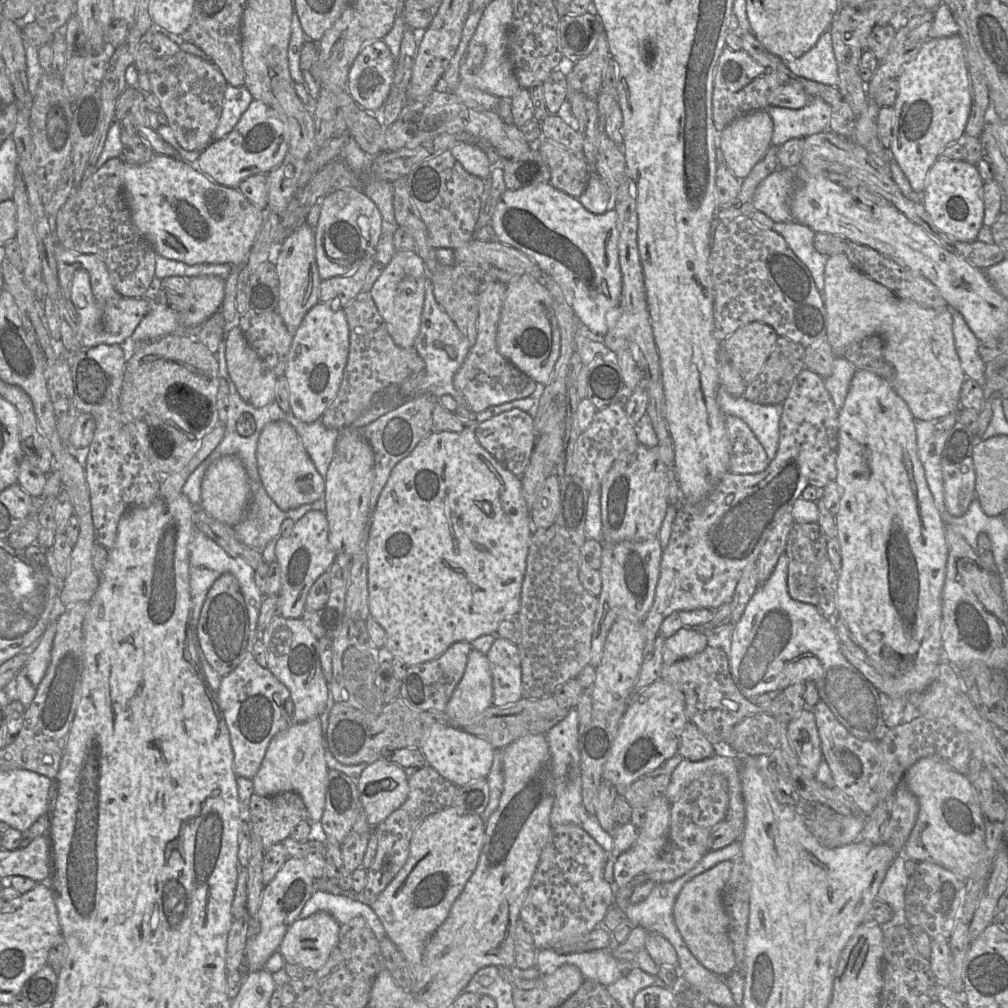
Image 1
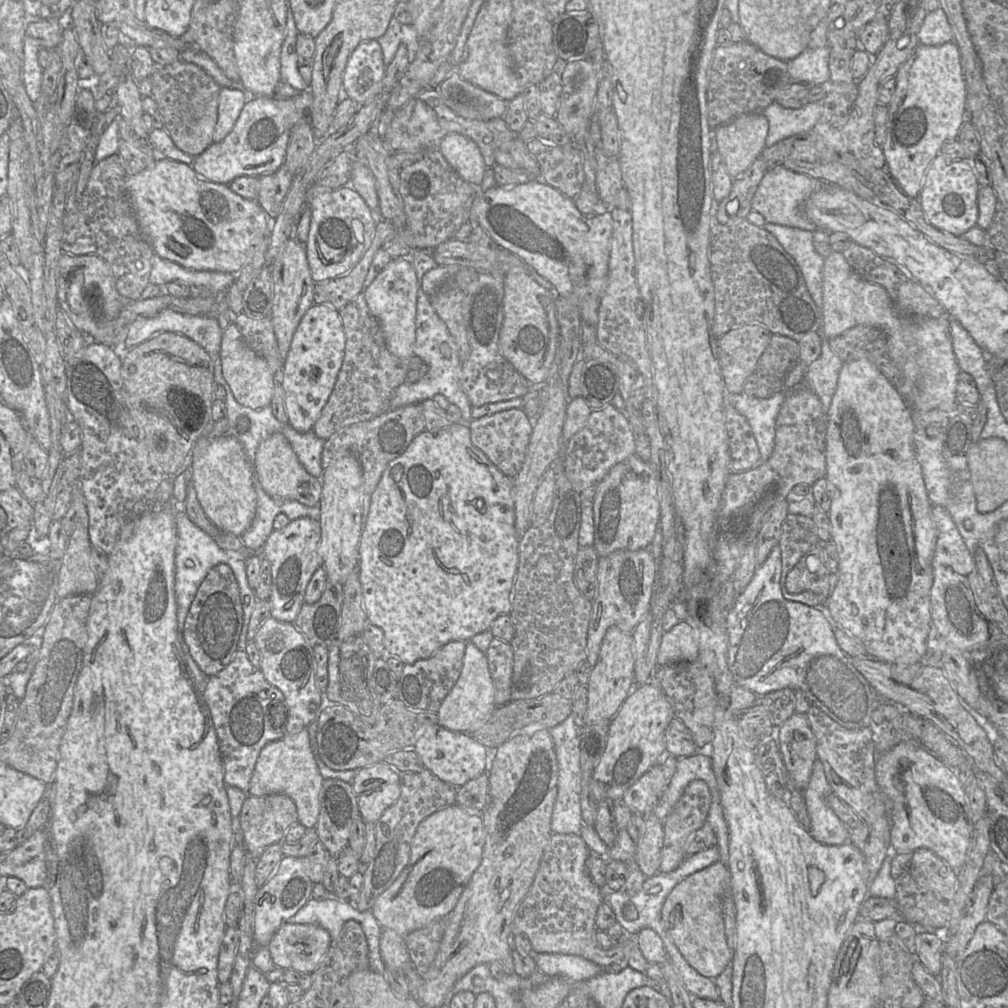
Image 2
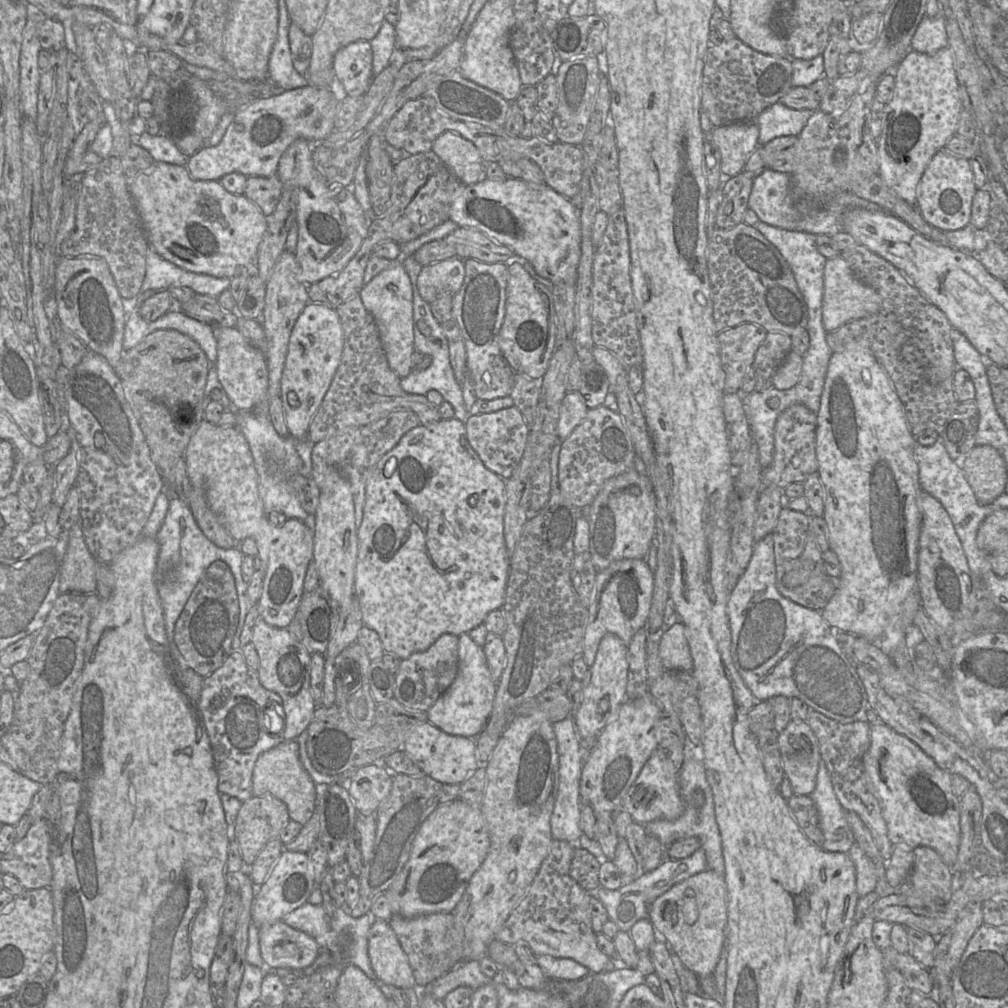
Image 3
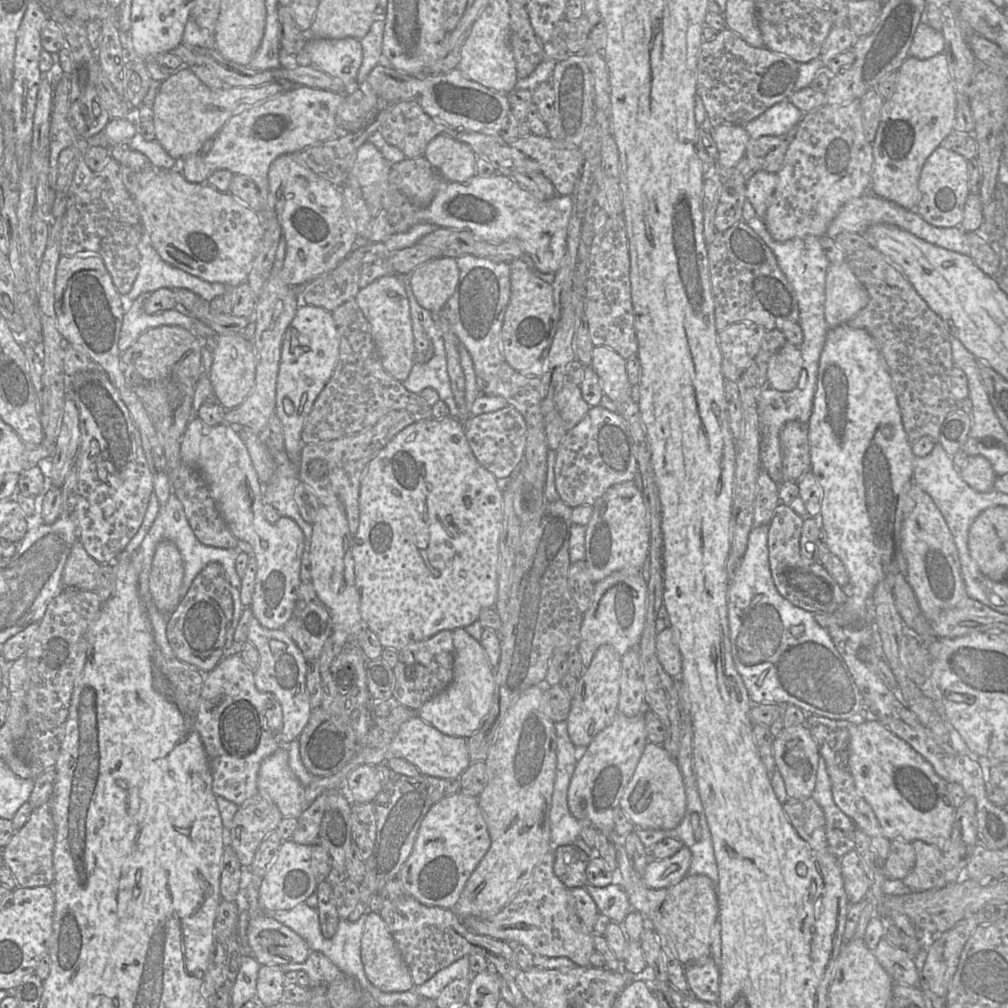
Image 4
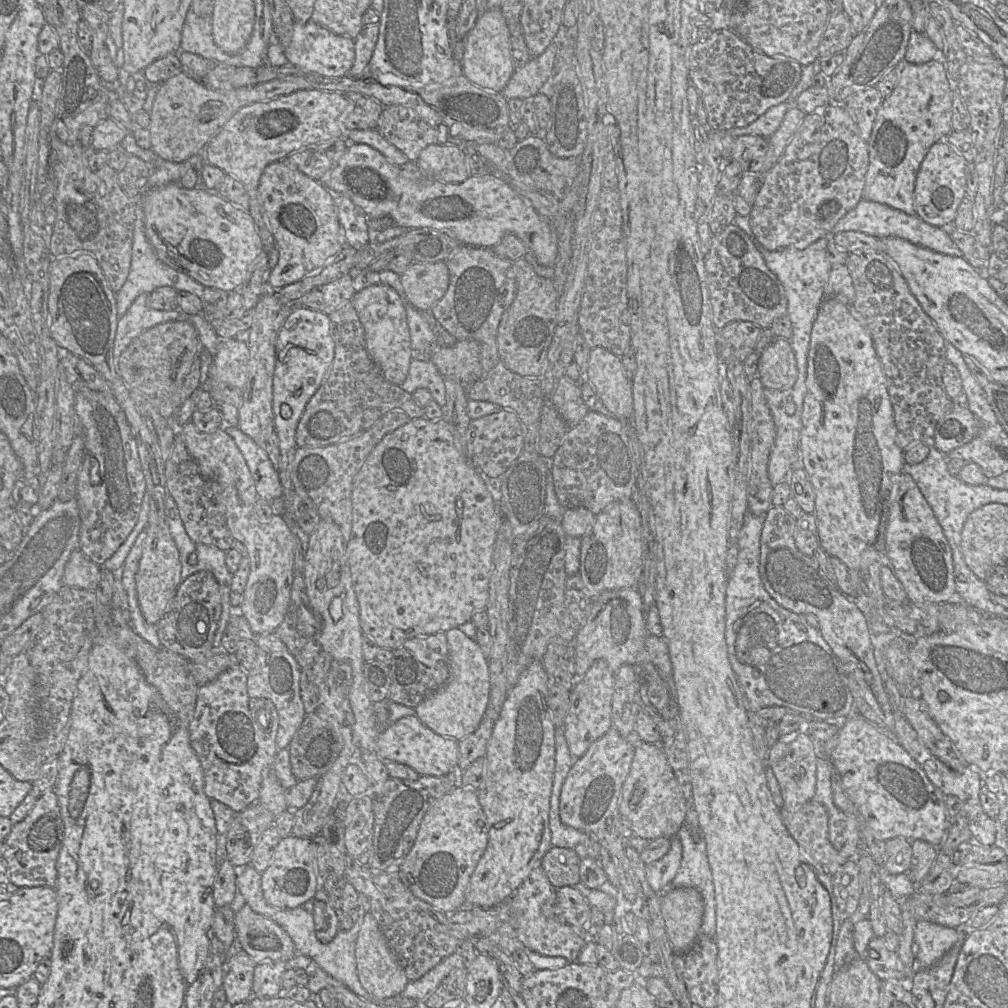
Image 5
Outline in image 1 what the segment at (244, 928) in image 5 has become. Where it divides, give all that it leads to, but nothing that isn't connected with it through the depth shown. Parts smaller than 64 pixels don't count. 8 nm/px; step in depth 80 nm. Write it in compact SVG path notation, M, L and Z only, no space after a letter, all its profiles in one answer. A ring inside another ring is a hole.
M320 911L305 919L297 919L287 930L278 951L285 963L299 965L305 970L319 970L328 960L338 942L341 925L327 912Z

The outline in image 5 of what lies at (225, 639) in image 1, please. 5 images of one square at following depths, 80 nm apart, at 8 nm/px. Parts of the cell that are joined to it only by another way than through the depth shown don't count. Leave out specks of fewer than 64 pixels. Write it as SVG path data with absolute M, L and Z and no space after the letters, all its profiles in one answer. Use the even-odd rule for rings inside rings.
M200 571L182 581L162 618L157 622L157 634L162 647L193 663L205 663L211 656L213 639L221 617L219 585L210 571Z

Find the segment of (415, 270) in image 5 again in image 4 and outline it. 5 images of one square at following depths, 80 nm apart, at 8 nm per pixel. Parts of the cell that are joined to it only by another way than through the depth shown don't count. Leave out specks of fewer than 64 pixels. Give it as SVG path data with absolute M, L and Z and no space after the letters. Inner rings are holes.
M432 258L410 273L410 284L420 306L430 312L441 311L455 292L459 281L456 258Z

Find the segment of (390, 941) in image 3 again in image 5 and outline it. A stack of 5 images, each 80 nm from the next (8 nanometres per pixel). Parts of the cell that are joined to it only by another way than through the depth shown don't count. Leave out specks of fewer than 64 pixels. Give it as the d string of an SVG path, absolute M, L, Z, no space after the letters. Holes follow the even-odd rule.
M366 912L364 922L358 933L355 957L357 974L362 987L378 1000L400 995L409 982L403 968L390 950L377 921L370 912Z

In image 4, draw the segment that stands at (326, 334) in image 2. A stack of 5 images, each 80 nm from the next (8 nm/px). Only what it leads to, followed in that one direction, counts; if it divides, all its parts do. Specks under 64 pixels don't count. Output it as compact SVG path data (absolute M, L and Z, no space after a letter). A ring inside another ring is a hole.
M300 302L283 337L276 389L276 414L283 425L285 450L290 460L297 466L304 444L301 434L305 420L315 400L333 375L339 357L339 347L339 334L332 312ZM285 398L289 398L294 404L293 415L285 413L283 405Z

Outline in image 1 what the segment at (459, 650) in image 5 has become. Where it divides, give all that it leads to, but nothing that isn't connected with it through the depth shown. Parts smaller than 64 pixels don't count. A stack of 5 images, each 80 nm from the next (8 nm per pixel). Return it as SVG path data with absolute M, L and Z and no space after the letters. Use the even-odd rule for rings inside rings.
M471 649L464 674L453 691L444 711L451 725L472 725L492 706L493 680L485 654Z

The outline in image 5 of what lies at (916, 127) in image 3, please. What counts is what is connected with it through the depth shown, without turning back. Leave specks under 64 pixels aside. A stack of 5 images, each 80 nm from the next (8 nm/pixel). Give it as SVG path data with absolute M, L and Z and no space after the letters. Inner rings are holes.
M934 59L922 64L903 63L895 89L883 99L877 111L873 130L867 142L869 164L862 199L882 203L909 215L915 215L914 189L921 162L930 147L951 131L953 131L952 96L945 64Z

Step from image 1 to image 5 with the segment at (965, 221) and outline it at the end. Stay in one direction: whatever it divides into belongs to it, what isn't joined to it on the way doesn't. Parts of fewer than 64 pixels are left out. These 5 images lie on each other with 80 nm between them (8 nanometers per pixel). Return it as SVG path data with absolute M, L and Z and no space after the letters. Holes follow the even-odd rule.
M946 142L934 143L921 162L914 189L915 214L926 223L942 227L954 221L957 209L965 198L967 161Z

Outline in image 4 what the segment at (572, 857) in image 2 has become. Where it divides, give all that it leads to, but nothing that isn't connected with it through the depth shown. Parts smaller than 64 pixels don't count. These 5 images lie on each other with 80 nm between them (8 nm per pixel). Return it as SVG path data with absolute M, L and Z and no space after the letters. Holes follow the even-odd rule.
M555 848L547 851L521 890L500 912L492 917L467 916L460 918L460 923L475 934L521 944L533 955L566 957L576 966L589 967L590 956L595 952L593 935L577 916L570 889L554 874Z

